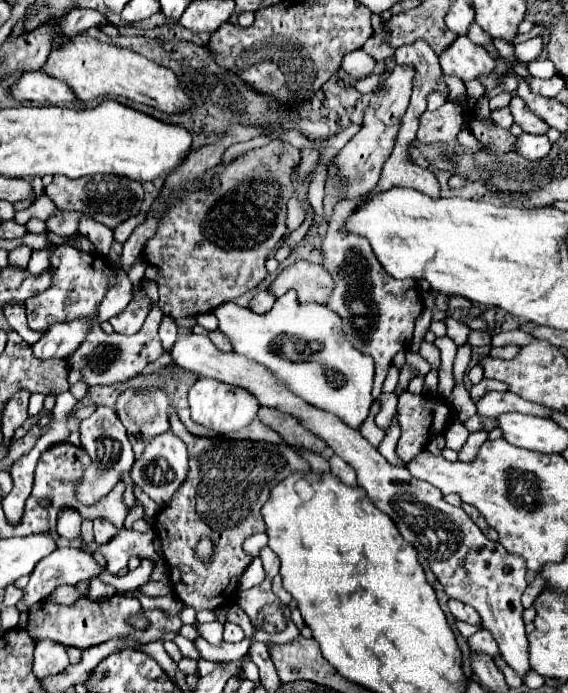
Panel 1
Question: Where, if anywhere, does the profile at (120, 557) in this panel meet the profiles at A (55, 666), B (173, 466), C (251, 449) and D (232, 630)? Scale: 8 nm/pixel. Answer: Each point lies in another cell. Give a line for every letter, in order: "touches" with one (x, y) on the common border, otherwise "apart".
A: apart
B: apart
C: touches (159, 542)
D: apart

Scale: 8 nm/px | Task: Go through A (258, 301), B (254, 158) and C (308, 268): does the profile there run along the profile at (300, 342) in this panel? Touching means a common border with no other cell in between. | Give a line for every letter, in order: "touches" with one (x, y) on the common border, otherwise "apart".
A: touches (265, 311)
B: touches (220, 304)
C: touches (298, 298)

